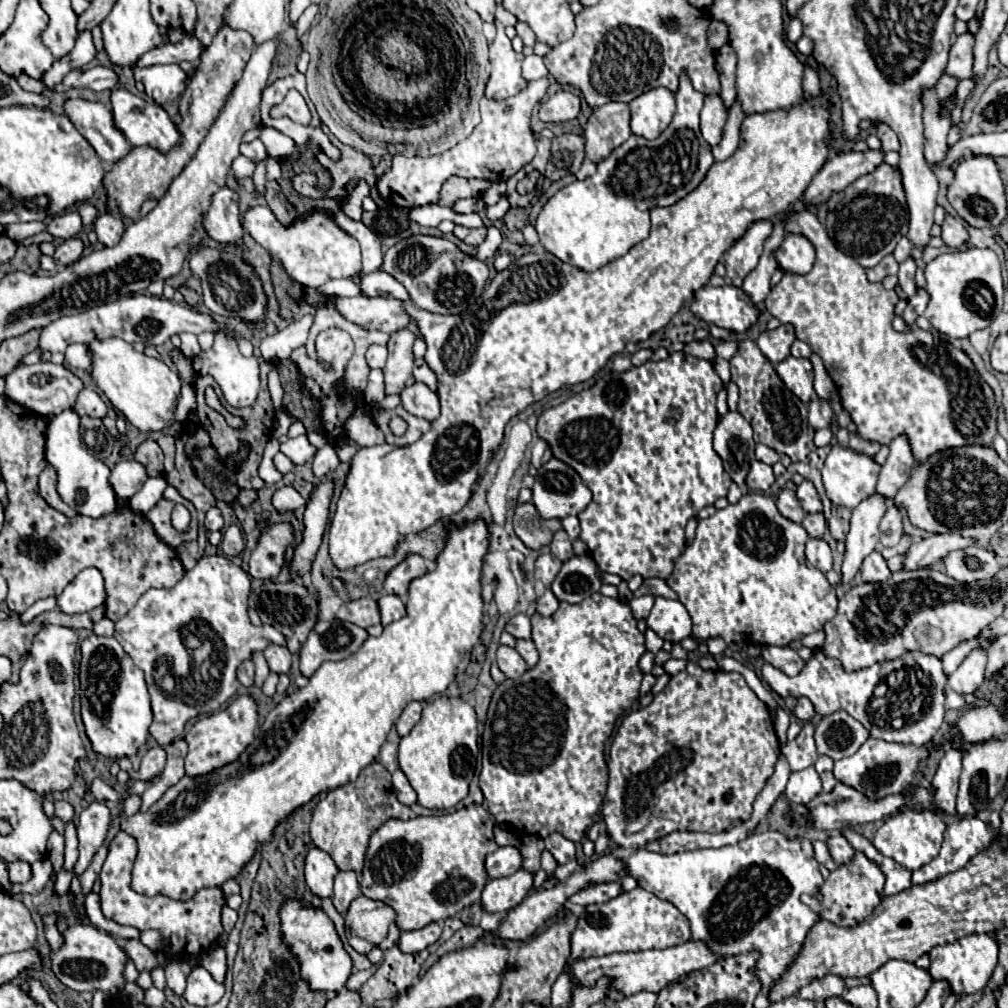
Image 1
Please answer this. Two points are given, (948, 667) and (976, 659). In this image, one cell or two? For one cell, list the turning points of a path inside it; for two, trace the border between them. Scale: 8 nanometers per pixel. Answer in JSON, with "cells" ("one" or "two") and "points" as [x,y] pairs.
{"cells":"two","points":[[948,677],[955,673],[959,664],[963,662],[971,650],[974,650],[976,647],[988,649]]}

